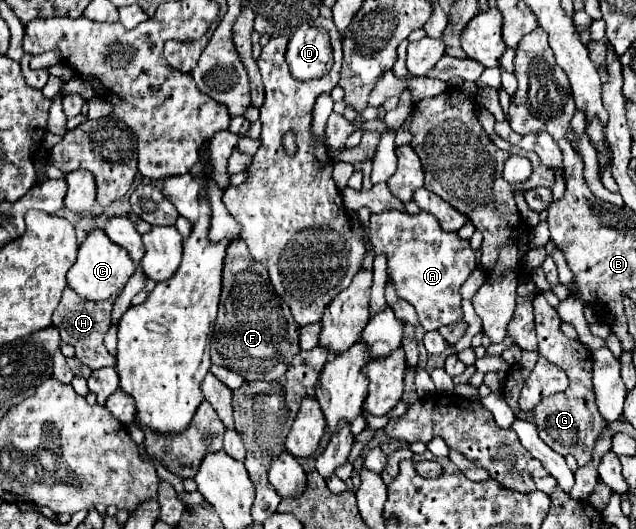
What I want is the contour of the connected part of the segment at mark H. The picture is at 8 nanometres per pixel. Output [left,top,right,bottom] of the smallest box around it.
[53,287,117,369]

